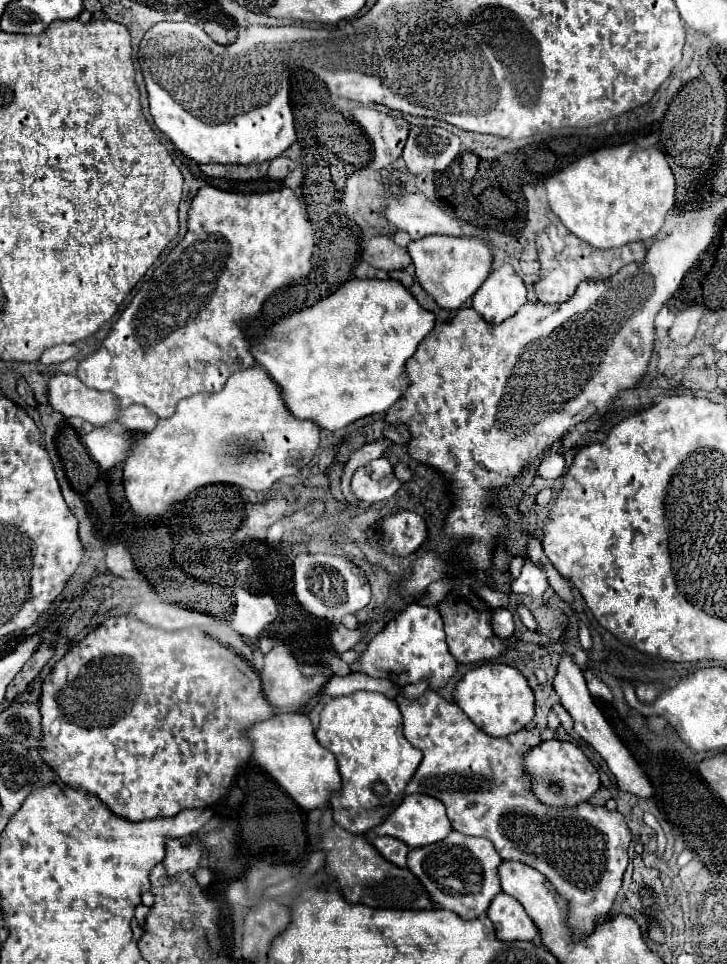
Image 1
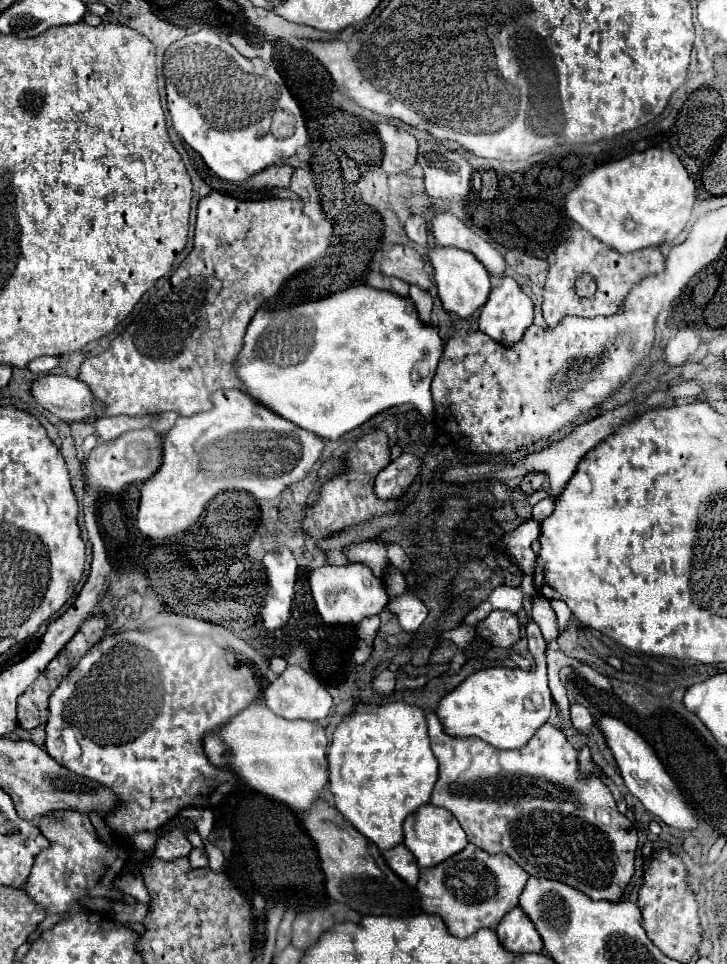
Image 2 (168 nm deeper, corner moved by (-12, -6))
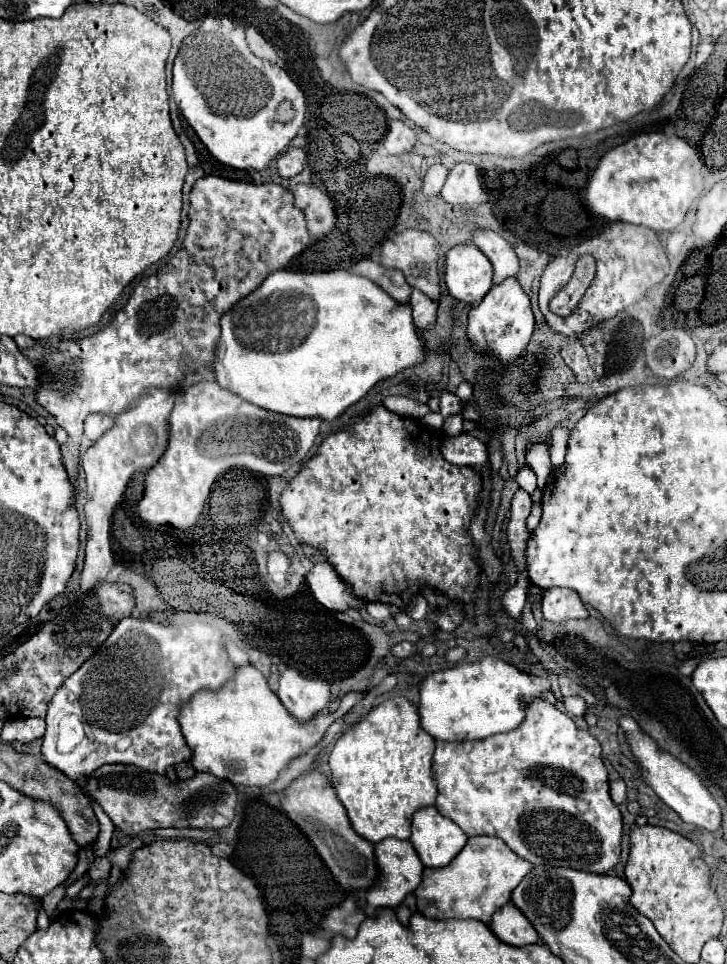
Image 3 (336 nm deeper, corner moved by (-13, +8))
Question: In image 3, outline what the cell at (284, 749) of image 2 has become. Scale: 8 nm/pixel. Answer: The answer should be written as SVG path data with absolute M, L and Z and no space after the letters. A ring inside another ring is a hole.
M246 664L240 666L236 676L218 692L202 690L190 698L188 704L182 706L182 714L178 716L178 722L182 726L182 734L192 748L192 766L198 772L208 772L218 778L230 780L232 784L242 786L270 786L278 780L280 772L284 772L294 758L304 756L308 750L312 750L332 724L332 716L316 714L310 722L296 722L296 718L282 706L280 698L270 690L268 680L260 670Z

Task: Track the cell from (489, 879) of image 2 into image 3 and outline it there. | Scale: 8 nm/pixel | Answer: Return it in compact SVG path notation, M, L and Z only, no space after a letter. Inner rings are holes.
M472 836L448 866L424 868L422 882L414 890L418 910L432 920L474 918L488 924L492 914L510 902L512 890L530 870L532 864L518 858L500 838Z

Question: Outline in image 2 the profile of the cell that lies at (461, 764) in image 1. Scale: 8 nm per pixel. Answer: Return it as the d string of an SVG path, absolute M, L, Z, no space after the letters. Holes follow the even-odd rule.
M427 712L427 724L429 724L429 738L431 738L431 750L435 754L435 758L439 760L439 780L435 784L435 790L433 790L433 796L431 796L431 804L433 806L439 806L439 808L445 808L449 810L461 824L461 828L465 830L467 838L471 844L477 844L477 848L489 852L489 854L497 854L497 852L503 852L503 854L509 854L525 872L529 872L529 876L537 876L537 878L549 878L549 880L557 880L557 882L563 882L563 884L569 884L581 892L585 892L589 898L593 900L609 900L609 902L617 902L627 886L627 882L631 880L633 872L635 872L635 848L637 848L637 832L633 828L633 824L623 816L619 814L617 806L615 806L615 800L609 792L609 788L603 784L603 780L597 776L597 774L583 774L579 770L579 764L577 764L577 756L579 752L571 746L571 742L565 738L565 734L551 726L549 722L543 724L535 736L523 746L523 748L517 748L517 750L499 750L499 748L493 748L491 744L485 744L483 740L457 740L457 738L451 738L451 736L445 736L443 728L441 728L441 722L437 720L435 712Z

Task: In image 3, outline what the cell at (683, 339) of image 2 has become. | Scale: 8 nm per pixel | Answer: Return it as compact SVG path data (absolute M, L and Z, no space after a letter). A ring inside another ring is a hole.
M662 330L644 344L646 364L660 378L674 378L690 368L696 356L694 342L686 330Z

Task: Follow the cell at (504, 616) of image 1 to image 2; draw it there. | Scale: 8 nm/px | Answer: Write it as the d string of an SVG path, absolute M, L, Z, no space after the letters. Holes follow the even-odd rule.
M533 618L527 624L527 639L529 651L537 657L535 670L479 670L439 700L435 714L441 720L445 734L453 738L481 738L495 748L521 748L531 740L535 730L547 722L553 708L551 690L547 686L547 642Z

